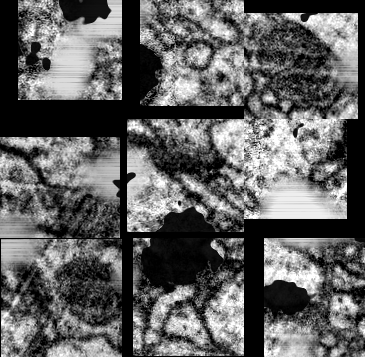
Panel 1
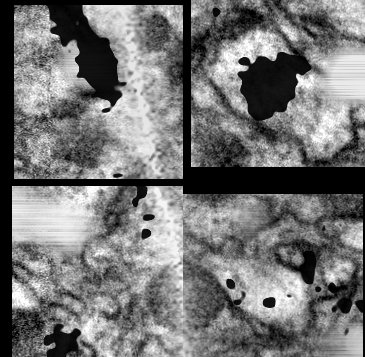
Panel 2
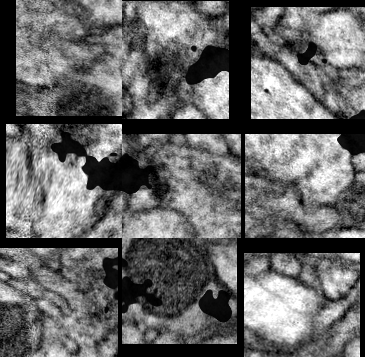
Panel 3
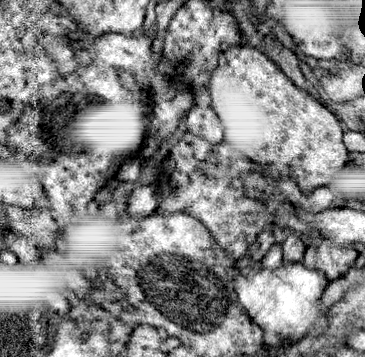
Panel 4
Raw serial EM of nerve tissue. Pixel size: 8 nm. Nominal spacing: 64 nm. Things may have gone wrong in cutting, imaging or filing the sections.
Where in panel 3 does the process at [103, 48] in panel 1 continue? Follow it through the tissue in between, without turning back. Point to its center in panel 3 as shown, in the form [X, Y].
[77, 51]

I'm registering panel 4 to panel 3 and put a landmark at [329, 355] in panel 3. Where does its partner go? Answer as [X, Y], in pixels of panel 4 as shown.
[330, 337]

